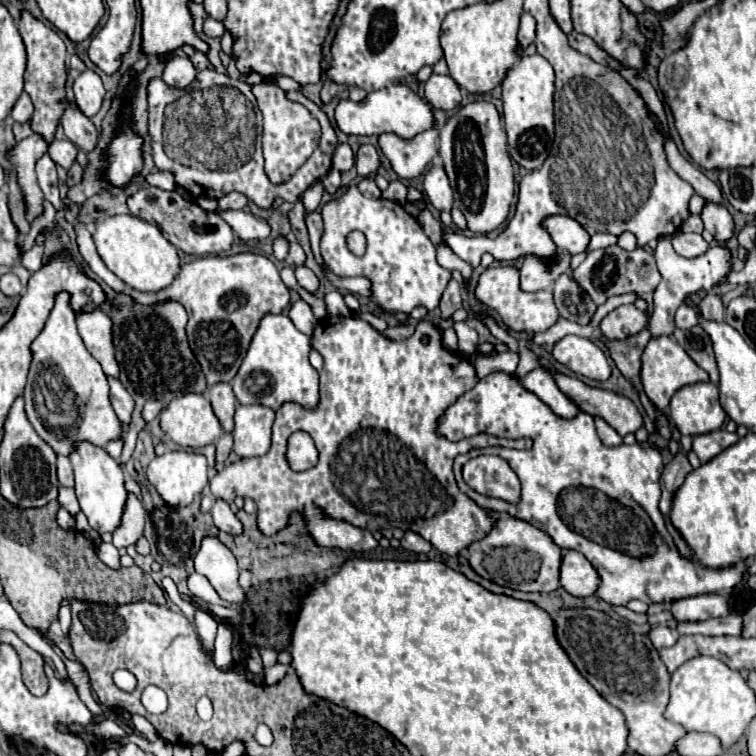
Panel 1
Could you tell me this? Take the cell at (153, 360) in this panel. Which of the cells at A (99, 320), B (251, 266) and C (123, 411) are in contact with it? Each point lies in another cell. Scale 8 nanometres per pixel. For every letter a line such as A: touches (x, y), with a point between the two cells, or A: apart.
A: touches (112, 345)
B: touches (184, 328)
C: touches (131, 398)

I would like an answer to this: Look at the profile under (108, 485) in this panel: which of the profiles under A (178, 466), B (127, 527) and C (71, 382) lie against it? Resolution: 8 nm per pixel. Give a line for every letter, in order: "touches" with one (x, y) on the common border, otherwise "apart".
A: apart
B: touches (121, 513)
C: touches (85, 440)

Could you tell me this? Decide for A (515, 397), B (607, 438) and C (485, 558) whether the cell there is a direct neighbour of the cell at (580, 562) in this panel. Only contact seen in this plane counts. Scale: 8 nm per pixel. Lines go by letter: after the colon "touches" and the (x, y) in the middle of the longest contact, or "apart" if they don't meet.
A: touches (590, 563)
B: apart
C: touches (559, 568)

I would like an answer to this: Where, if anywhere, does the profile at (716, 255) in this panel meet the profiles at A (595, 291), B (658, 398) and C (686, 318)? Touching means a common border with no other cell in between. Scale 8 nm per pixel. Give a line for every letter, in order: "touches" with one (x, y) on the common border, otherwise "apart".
A: touches (658, 271)
B: touches (662, 334)
C: touches (675, 313)

